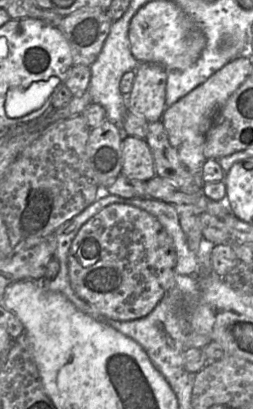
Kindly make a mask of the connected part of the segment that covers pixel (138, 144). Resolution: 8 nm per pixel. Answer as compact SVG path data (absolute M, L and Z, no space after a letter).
M124 134L122 174L145 182L157 175L154 157L145 139Z

